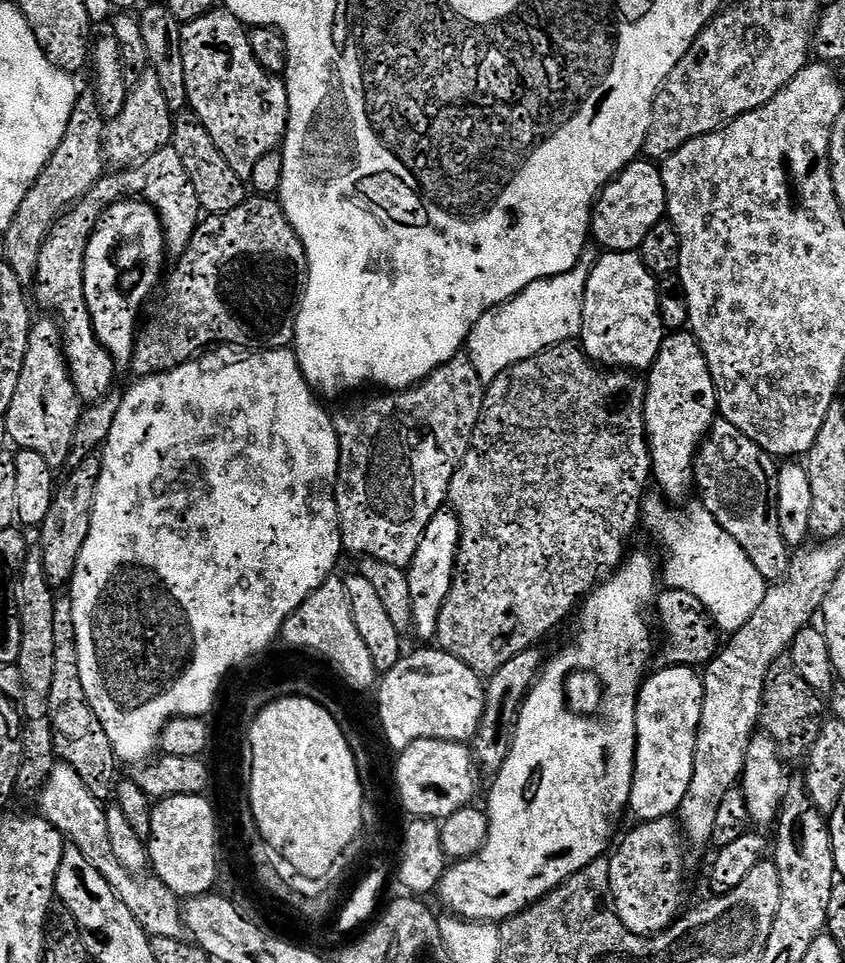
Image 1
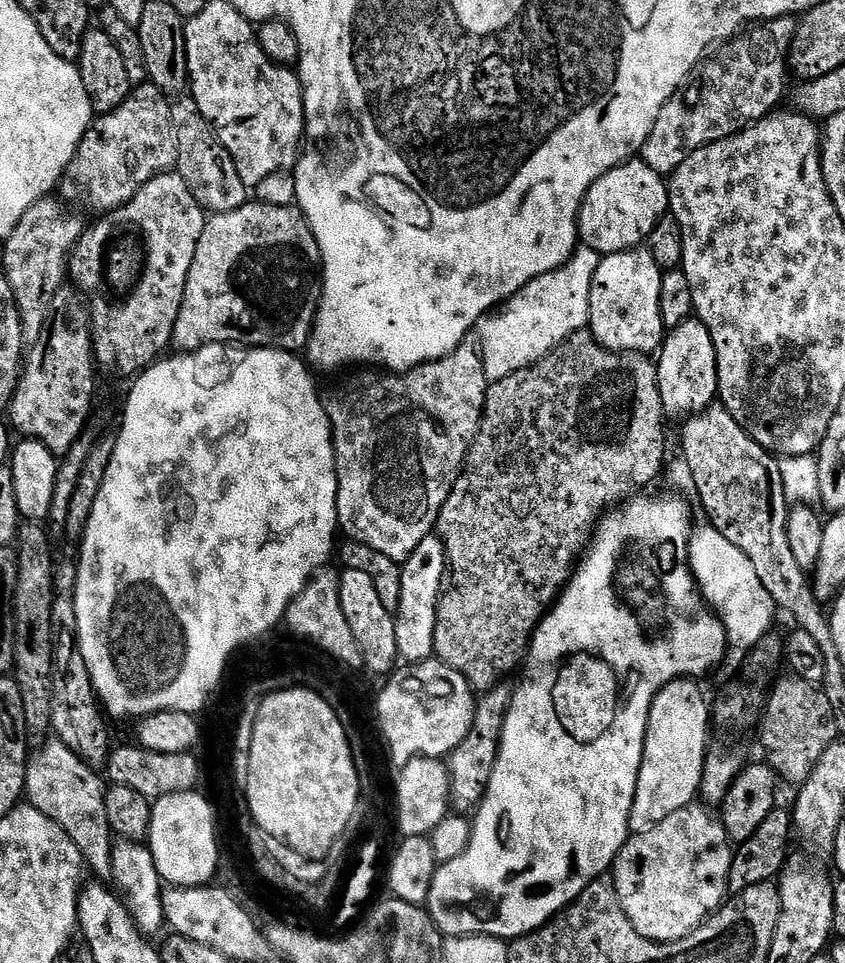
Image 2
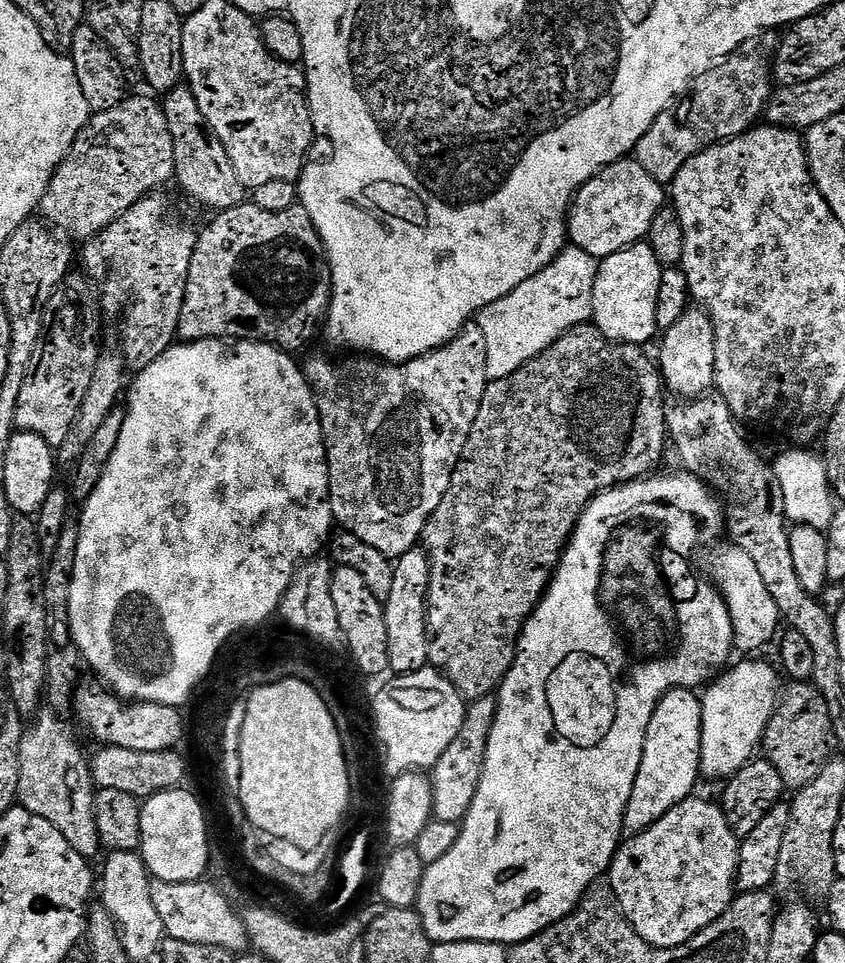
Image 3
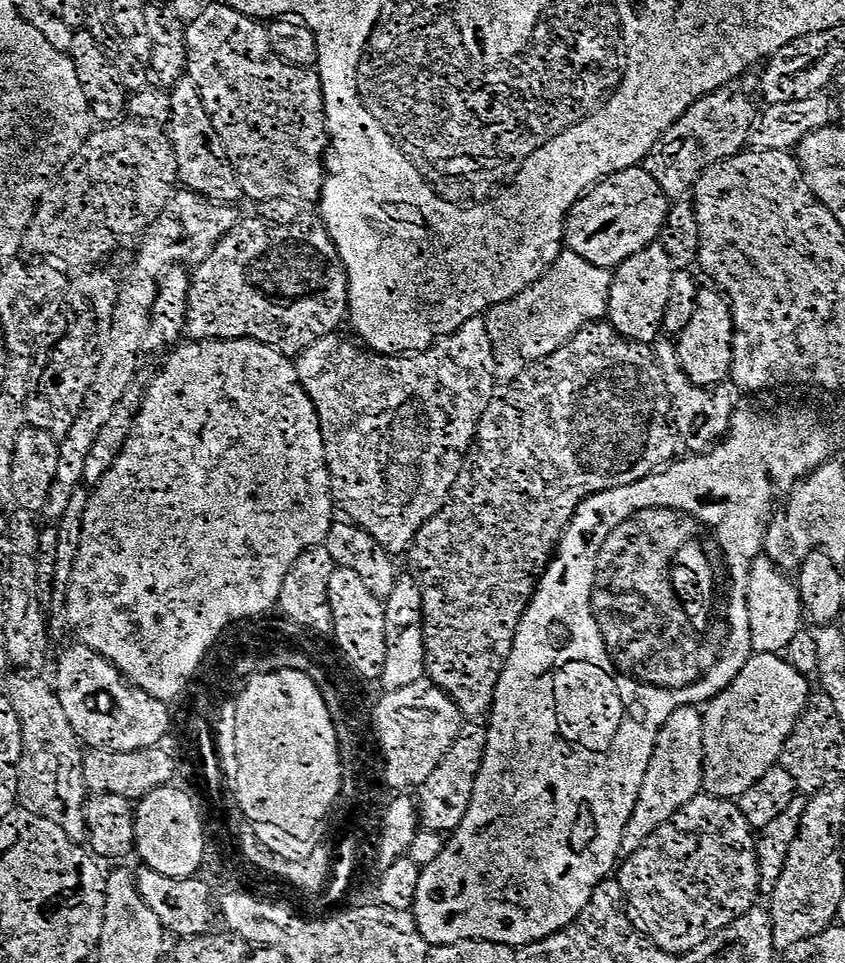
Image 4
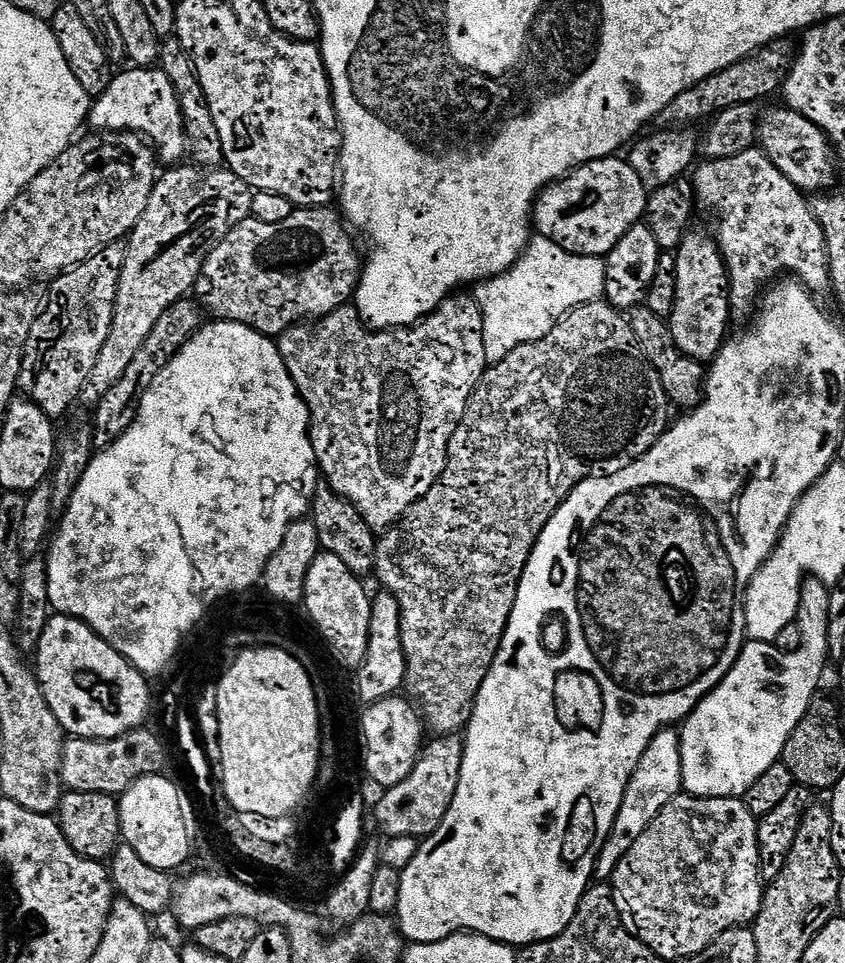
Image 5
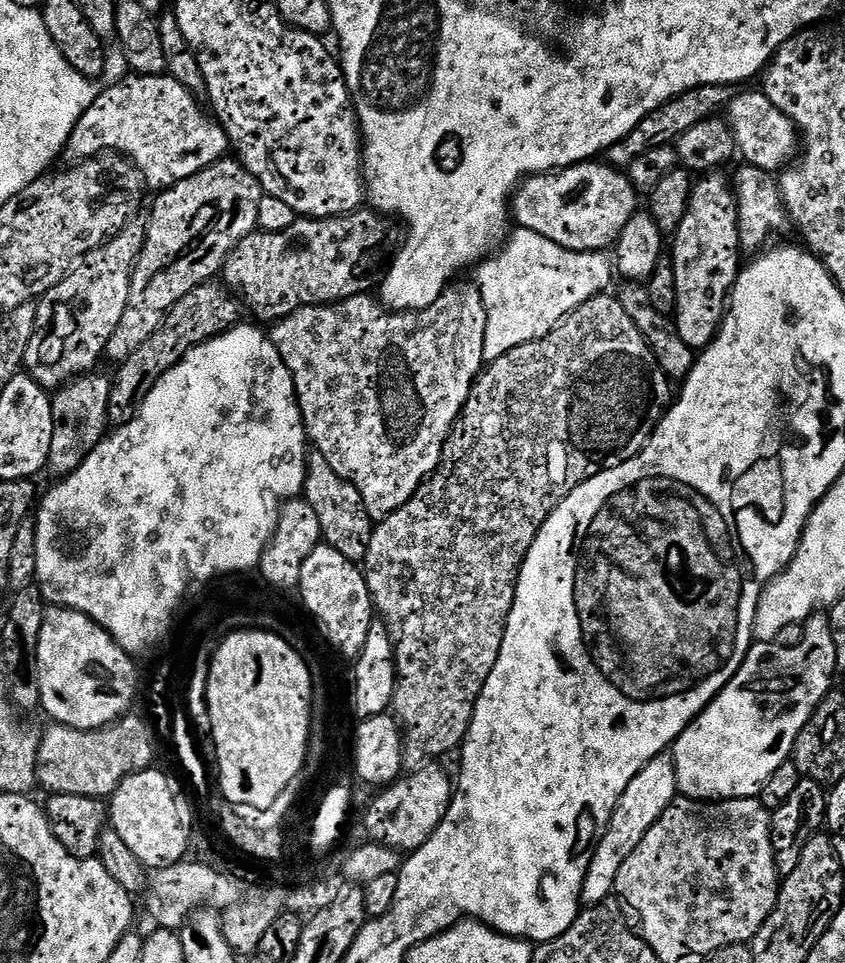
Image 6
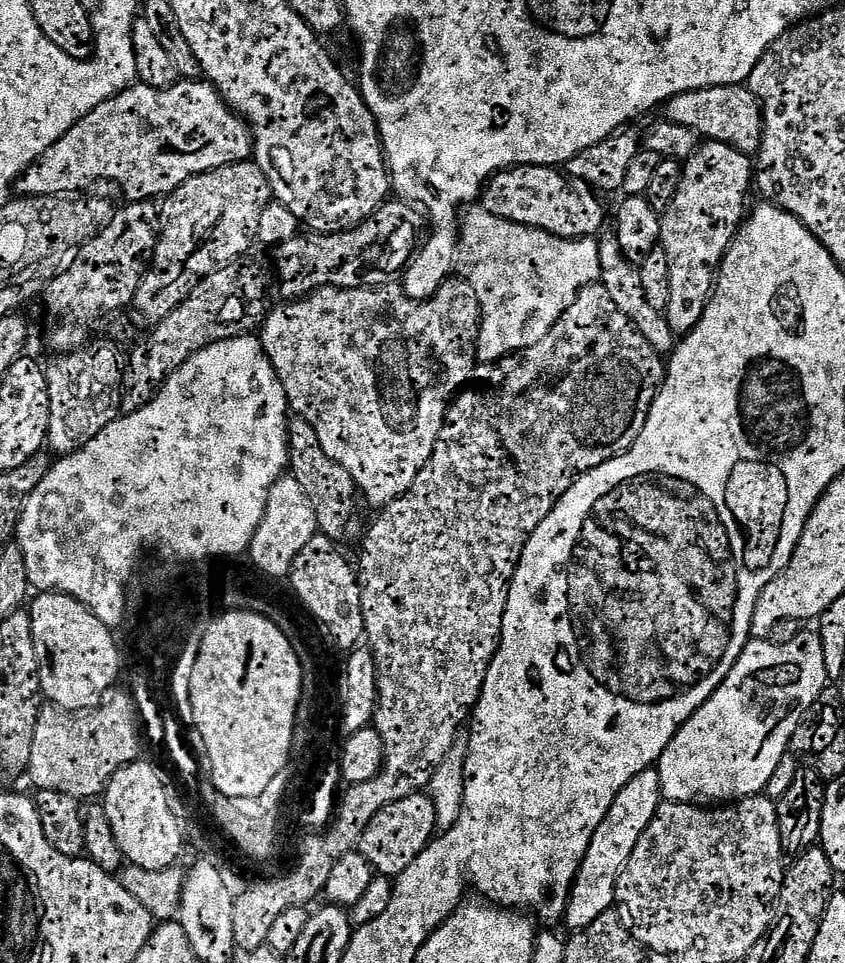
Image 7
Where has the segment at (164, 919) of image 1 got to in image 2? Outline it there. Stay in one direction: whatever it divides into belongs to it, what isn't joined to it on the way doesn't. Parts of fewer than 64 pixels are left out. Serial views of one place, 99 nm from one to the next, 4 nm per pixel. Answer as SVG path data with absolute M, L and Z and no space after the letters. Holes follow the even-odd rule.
M56 738L43 745L44 752L35 753L28 765L26 800L48 820L54 821L78 846L81 861L97 872L104 882L112 880L112 846L114 833L106 818L105 785L100 785L97 773L80 757L75 756L65 741Z

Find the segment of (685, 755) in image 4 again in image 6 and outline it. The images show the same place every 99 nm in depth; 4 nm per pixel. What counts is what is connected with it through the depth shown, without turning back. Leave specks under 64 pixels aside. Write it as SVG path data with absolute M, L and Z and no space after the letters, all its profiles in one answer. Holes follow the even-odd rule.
M671 755L656 756L649 764L642 766L642 770L638 770L630 786L626 786L622 798L618 798L618 806L610 818L608 829L601 834L595 848L592 849L590 866L580 891L580 899L585 905L603 905L607 901L604 899L615 893L618 870L622 870L622 862L626 862L626 858L634 854L638 842L646 838L646 830L650 830L650 826L654 826L654 822L662 818L662 814L677 796L676 771Z

